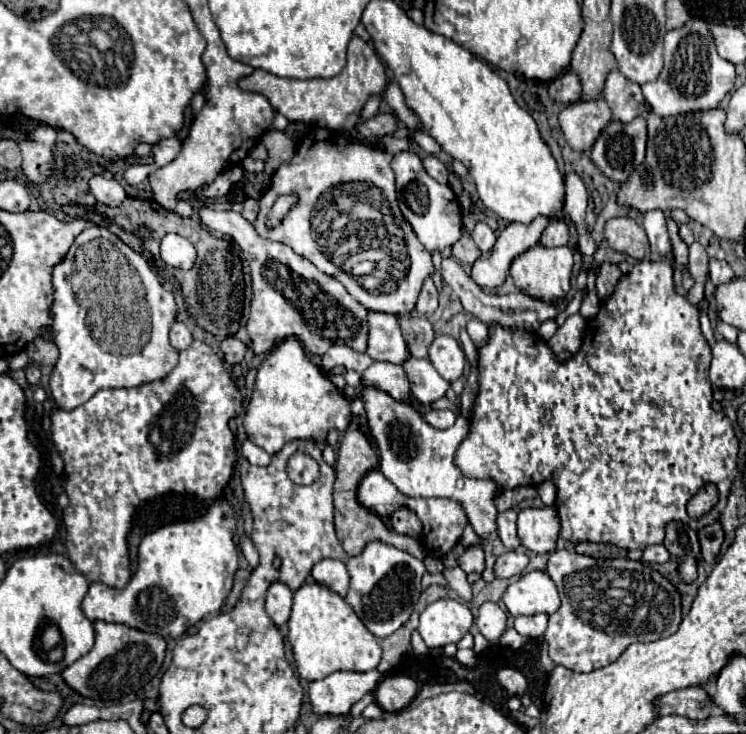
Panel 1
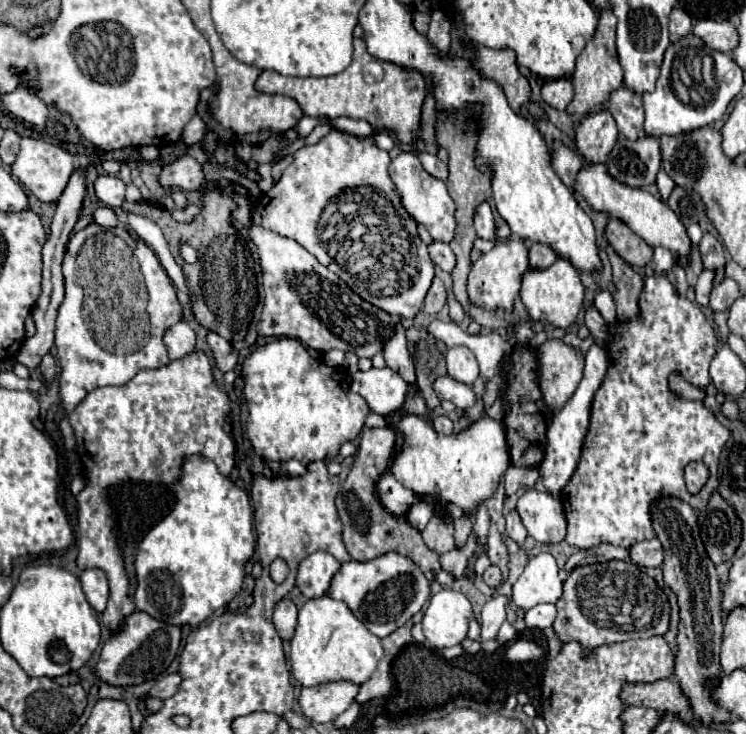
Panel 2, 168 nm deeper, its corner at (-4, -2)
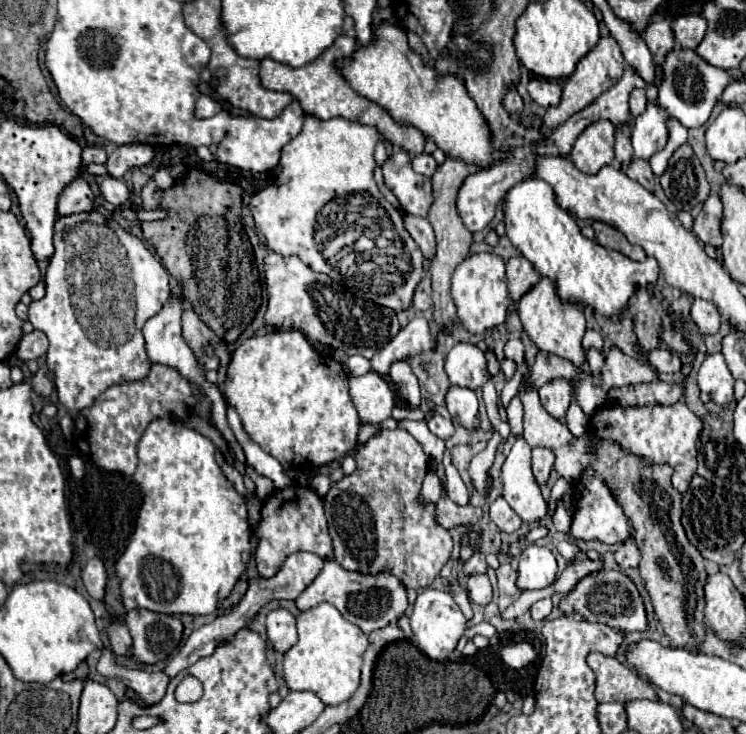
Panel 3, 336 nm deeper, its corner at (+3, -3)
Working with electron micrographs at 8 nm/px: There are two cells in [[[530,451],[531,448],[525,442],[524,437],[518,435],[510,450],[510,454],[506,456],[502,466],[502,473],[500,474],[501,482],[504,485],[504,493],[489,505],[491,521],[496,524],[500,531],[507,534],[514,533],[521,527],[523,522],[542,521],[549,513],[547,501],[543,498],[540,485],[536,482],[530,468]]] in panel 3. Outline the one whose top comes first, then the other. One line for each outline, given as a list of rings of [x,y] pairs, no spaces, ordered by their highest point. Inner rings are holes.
[[[518,435],[502,466],[503,498],[523,522],[542,521],[549,513],[540,485],[531,470],[531,448]]]
[[[503,495],[496,498],[496,500],[489,505],[489,511],[491,521],[504,533],[514,533],[523,523],[520,516],[510,508],[508,502],[503,498]]]

